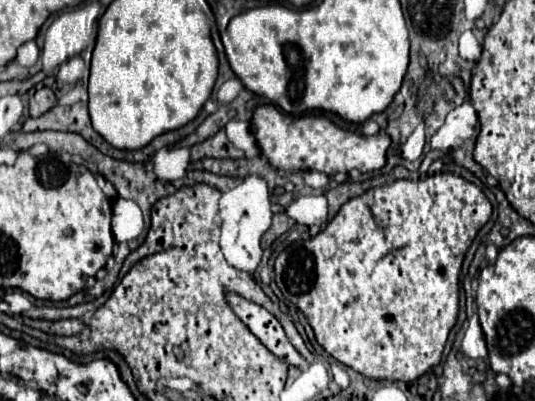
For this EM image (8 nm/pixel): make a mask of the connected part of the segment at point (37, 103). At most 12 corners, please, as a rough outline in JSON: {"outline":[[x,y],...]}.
{"outline":[[47,86],[29,100],[29,114],[37,118],[57,104],[55,92]]}

